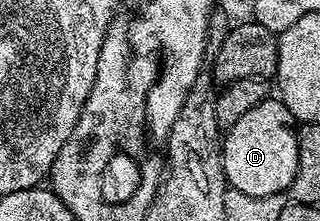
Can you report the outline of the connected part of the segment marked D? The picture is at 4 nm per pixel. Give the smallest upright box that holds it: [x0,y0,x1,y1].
[221,98,299,197]

